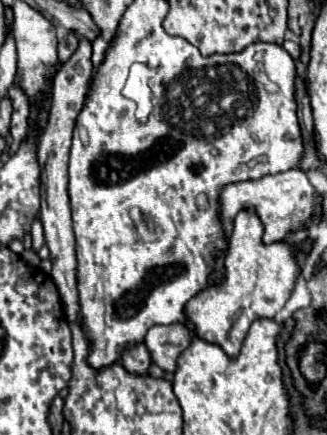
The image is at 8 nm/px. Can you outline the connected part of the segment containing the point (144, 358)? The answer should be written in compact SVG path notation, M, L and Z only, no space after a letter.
M140 343L138 347L126 351L120 363L122 363L122 367L124 367L128 373L134 373L134 375L138 375L138 377L146 377L146 375L148 375L148 369L150 369L150 365L152 365L152 357L150 357L150 351L146 349L146 345Z

